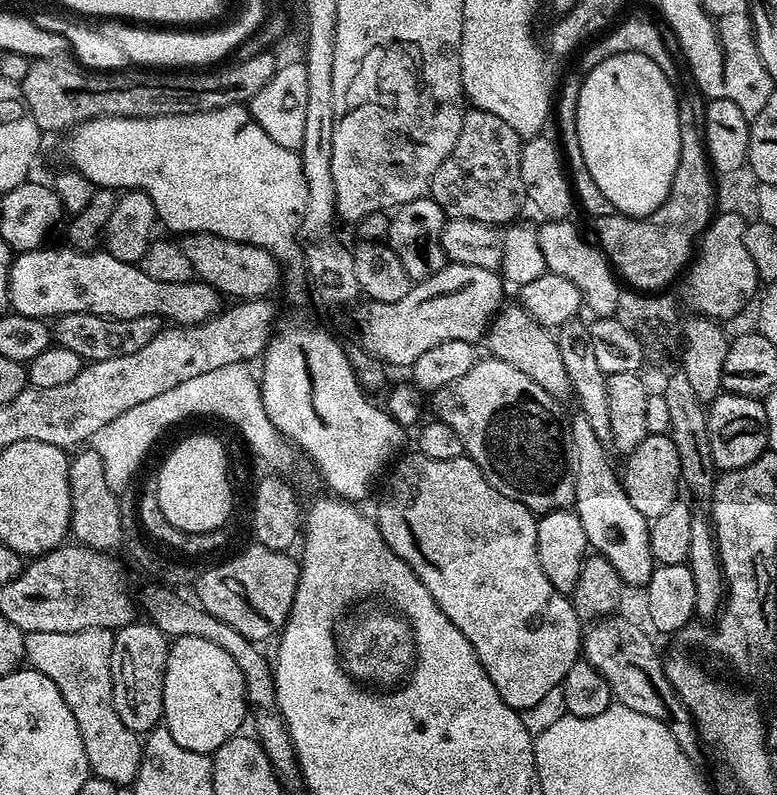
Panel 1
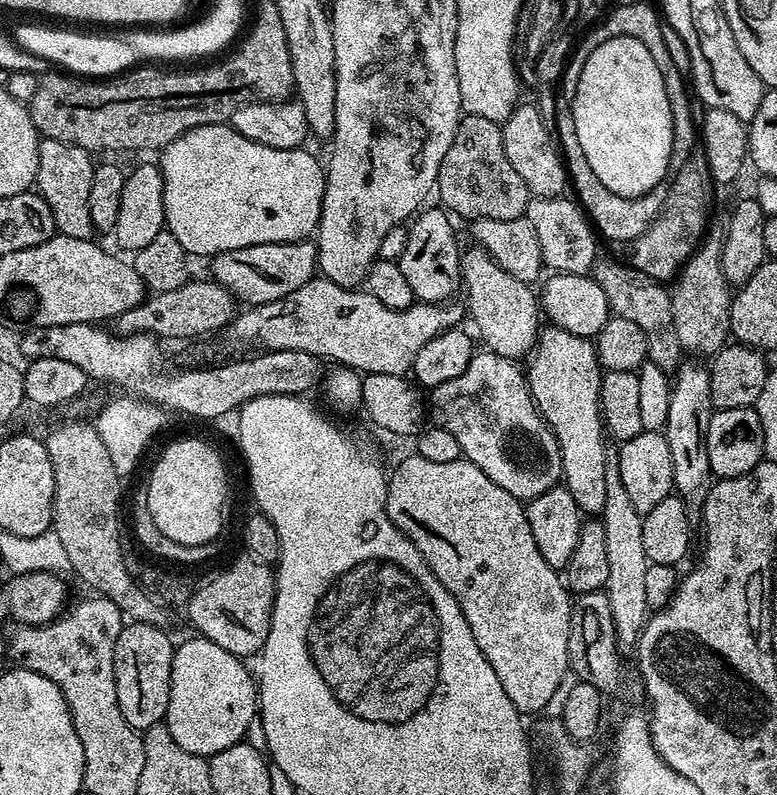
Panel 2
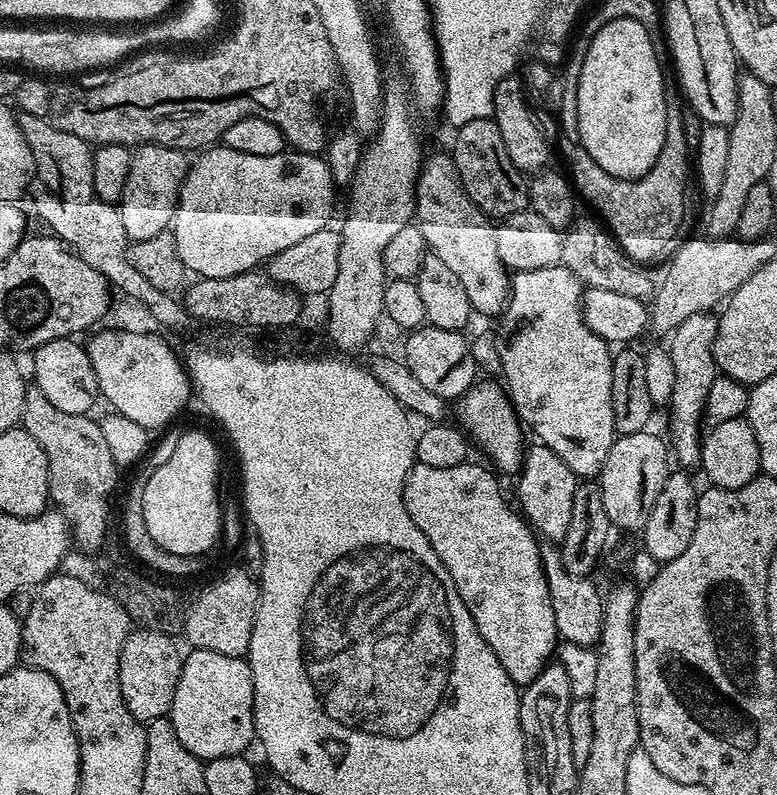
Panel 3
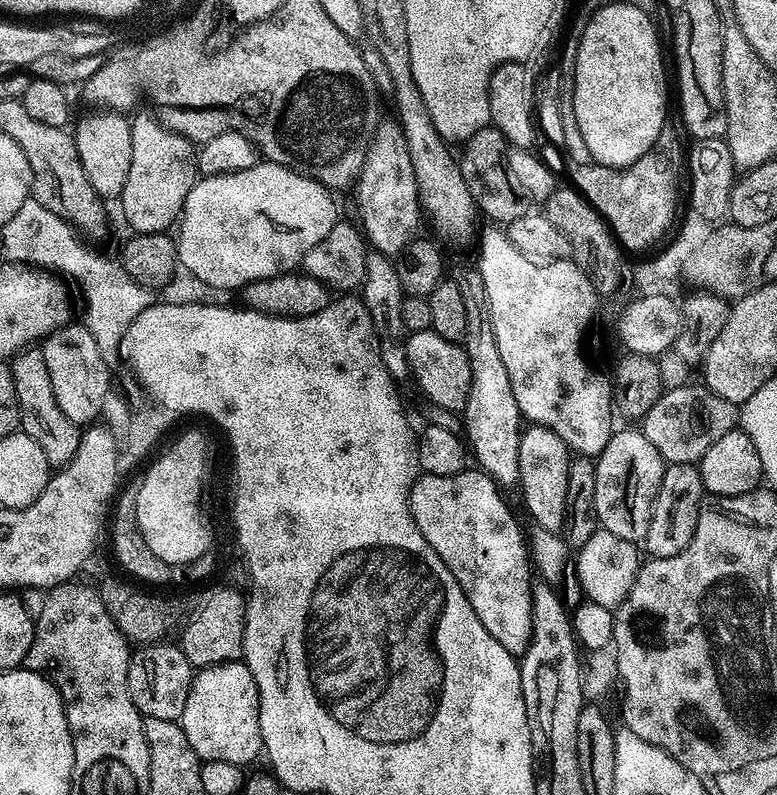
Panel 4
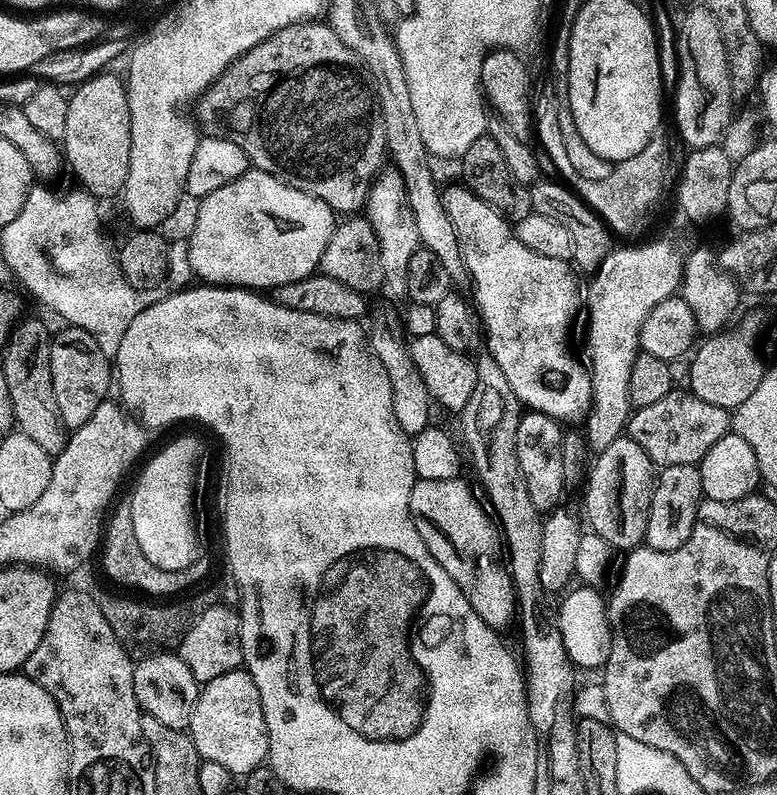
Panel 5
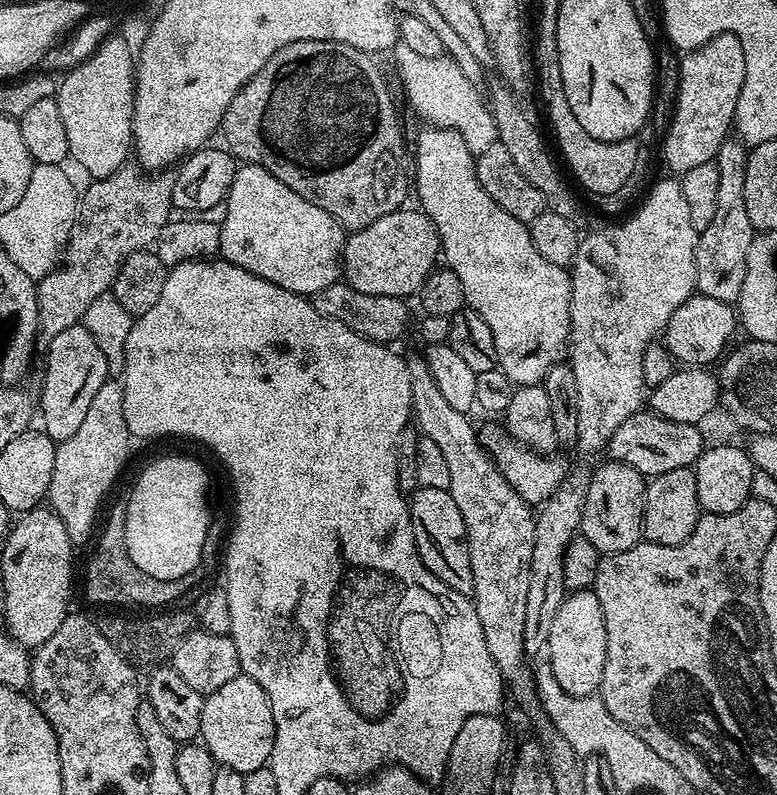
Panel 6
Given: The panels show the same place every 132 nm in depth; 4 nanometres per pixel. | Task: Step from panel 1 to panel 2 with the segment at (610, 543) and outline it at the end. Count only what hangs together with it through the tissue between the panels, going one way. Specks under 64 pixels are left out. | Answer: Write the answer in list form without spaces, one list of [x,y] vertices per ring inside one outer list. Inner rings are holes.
[[[555,326],[541,327],[538,337],[538,343],[531,353],[530,359],[526,364],[526,375],[528,377],[528,389],[532,391],[532,400],[536,403],[537,408],[540,409],[541,414],[544,415],[544,420],[548,423],[549,428],[552,429],[552,433],[556,435],[556,441],[560,447],[560,453],[562,454],[562,470],[564,471],[562,477],[563,487],[570,490],[570,494],[574,498],[574,502],[578,502],[581,513],[584,514],[600,514],[603,513],[604,503],[606,502],[606,429],[604,427],[604,421],[600,415],[600,377],[602,375],[602,367],[600,368],[600,360],[596,357],[596,348],[591,339],[583,336],[575,336],[570,334],[566,330]]]

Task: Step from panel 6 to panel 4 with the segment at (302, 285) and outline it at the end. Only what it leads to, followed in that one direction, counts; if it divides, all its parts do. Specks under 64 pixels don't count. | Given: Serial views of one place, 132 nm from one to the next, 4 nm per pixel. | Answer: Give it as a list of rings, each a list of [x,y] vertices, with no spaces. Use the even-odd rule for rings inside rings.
[[[258,162],[254,166],[250,166],[250,170],[220,173],[217,176],[204,176],[197,179],[195,186],[190,190],[190,194],[186,198],[184,211],[181,212],[178,221],[180,236],[177,235],[175,241],[179,263],[181,265],[188,264],[189,274],[197,276],[202,283],[209,284],[212,288],[236,288],[236,290],[240,290],[243,289],[244,285],[255,280],[261,280],[269,275],[280,276],[285,272],[286,268],[295,269],[303,261],[304,255],[310,250],[314,250],[314,246],[318,246],[318,242],[322,242],[326,238],[326,234],[330,234],[330,230],[338,222],[336,204],[332,201],[332,196],[333,193],[325,188],[323,184],[318,183],[317,180],[311,180],[308,176],[295,172],[293,168],[271,162]]]

